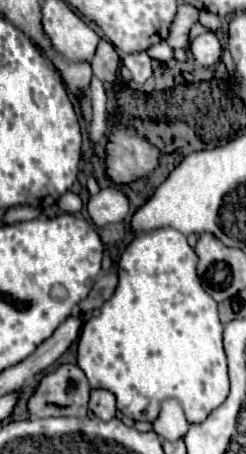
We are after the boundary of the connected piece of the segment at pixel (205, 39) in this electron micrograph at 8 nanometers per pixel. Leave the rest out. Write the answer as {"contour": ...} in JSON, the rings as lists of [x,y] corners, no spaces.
{"contour":[[[204,31],[196,39],[190,41],[190,53],[200,67],[212,67],[220,61],[222,55],[222,43],[212,31]]]}

